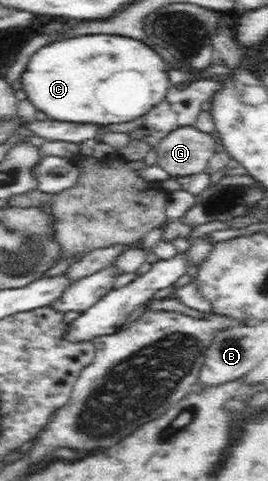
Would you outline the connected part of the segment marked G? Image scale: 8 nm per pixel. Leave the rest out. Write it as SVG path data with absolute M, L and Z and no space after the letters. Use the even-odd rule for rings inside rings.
M184 126L171 131L154 149L156 165L172 177L188 177L202 173L221 147L215 134Z

